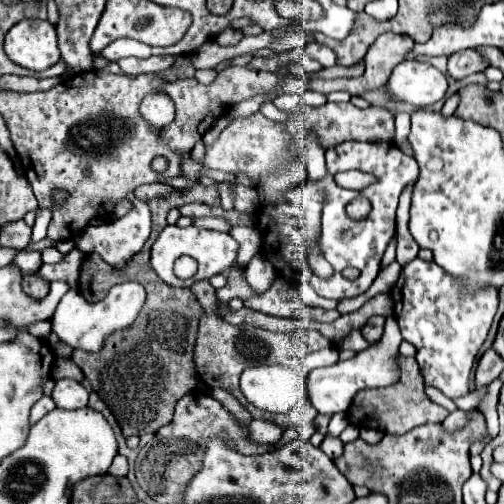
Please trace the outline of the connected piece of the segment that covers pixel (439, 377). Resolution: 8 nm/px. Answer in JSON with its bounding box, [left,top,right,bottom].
[391,258,499,400]

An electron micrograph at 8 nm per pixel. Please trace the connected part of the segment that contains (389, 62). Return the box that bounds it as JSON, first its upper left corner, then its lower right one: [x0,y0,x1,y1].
[307,33,413,96]

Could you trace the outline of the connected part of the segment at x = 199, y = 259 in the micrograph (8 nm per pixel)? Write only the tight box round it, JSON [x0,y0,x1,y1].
[150,226,239,288]

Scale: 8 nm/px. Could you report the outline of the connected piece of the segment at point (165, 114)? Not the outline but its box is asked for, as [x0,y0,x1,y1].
[141,94,175,130]

